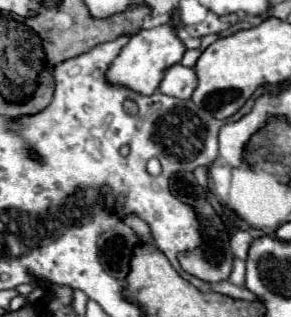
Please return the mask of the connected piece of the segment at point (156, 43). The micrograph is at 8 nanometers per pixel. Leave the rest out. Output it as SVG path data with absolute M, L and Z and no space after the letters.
M159 25L153 29L141 30L137 35L129 39L129 43L121 49L121 53L115 57L113 65L109 65L105 77L113 85L121 85L127 89L133 89L141 95L153 95L165 75L165 71L179 63L185 53L185 45L181 39L175 37L171 25Z

